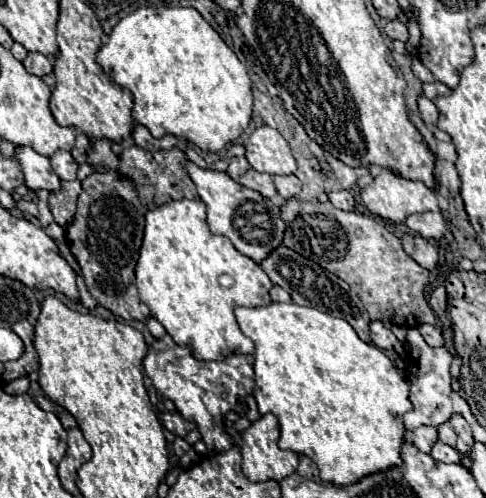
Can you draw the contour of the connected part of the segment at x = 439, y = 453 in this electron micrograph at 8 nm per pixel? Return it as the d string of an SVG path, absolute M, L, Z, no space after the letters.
M437 442L437 444L433 446L431 456L433 456L435 460L439 460L439 462L445 462L445 464L459 464L459 460L461 460L459 452L457 452L453 446L447 446L447 444L443 444L443 442Z

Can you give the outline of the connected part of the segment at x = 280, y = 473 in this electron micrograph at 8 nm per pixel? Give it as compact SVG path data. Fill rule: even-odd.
M273 414L261 416L261 420L253 422L243 434L241 434L241 454L243 454L243 474L251 482L267 482L267 480L277 480L281 482L283 478L291 476L299 464L299 456L291 450L281 450L277 446L279 442L279 422Z

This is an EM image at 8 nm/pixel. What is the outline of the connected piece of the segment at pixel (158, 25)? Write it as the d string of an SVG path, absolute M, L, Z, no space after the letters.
M139 8L133 14L129 14L127 18L123 18L109 34L109 40L101 46L101 50L97 52L97 60L101 64L101 68L105 70L107 76L111 76L119 86L127 88L133 94L133 118L137 124L145 126L155 138L163 138L165 134L171 136L181 136L187 142L199 146L205 152L219 152L223 150L227 144L231 144L233 140L237 140L243 130L249 126L251 120L251 108L253 108L253 94L251 94L251 78L247 74L247 68L239 62L239 58L233 54L233 50L221 40L221 36L201 18L201 14L195 8Z

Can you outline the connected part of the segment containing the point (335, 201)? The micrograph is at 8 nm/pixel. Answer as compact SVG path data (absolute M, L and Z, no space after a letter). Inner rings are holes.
M337 190L329 194L329 202L339 210L353 210L353 196L347 190Z

